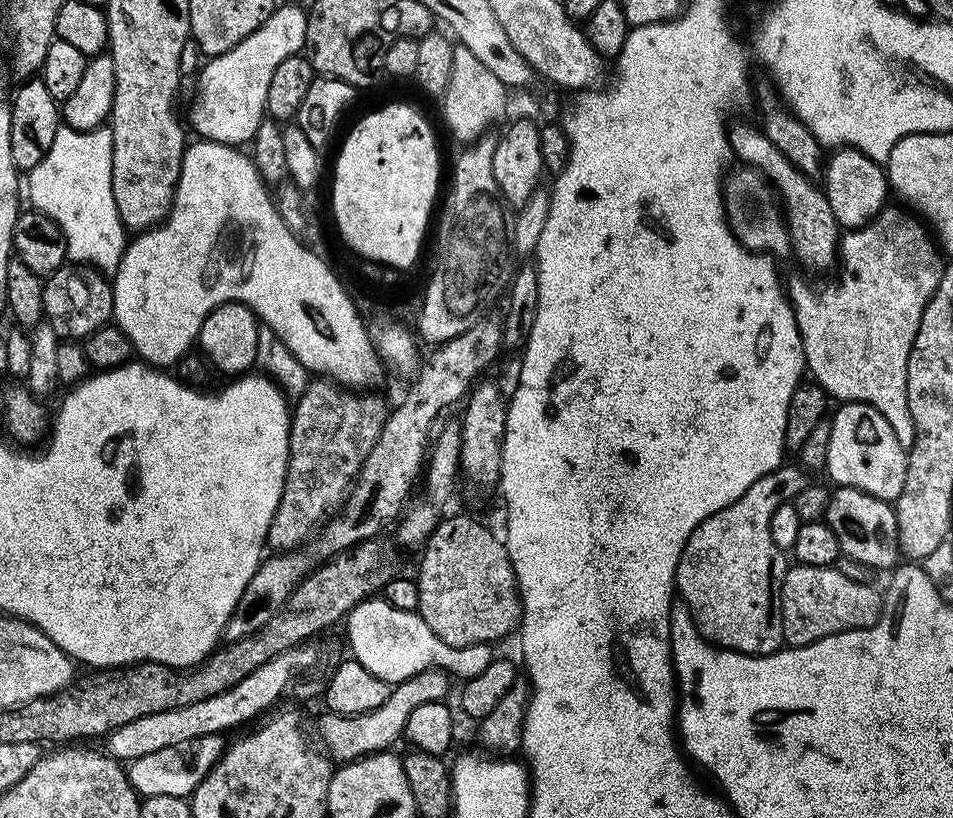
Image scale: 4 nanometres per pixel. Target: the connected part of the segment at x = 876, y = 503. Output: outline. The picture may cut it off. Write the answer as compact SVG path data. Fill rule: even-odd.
M837 487L828 503L827 522L838 534L841 553L877 570L891 569L900 556L896 509L882 498L874 498L857 488ZM893 563L893 564L892 564ZM892 564L892 565L891 565Z

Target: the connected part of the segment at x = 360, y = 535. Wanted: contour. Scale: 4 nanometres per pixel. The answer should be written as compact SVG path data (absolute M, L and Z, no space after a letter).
M482 318L470 331L433 347L429 356L427 353L419 376L409 387L413 388L405 394L404 401L397 408L393 407L389 411L382 426L382 434L378 434L378 442L374 442L370 458L362 462L362 470L352 484L347 500L340 511L319 529L314 545L316 544L316 552L320 558L331 558L337 552L345 552L347 548L360 544L363 540L377 539L383 533L380 531L392 519L393 523L401 515L402 509L409 503L408 495L411 494L416 479L419 476L421 479L422 469L430 452L430 441L434 436L434 432L431 432L432 423L439 418L440 411L447 404L459 405L467 397L472 385L484 374L482 372L492 363L493 367L501 355L501 321L496 318L488 319Z

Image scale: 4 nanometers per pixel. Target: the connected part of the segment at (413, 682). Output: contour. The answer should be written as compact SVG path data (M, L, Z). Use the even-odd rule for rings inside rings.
M437 668L426 669L422 673L414 674L413 677L393 687L390 698L378 710L370 710L361 716L334 716L324 714L320 720L320 736L324 739L323 747L329 757L336 762L356 760L360 756L367 756L370 752L383 752L393 747L392 743L403 737L404 727L410 718L410 713L417 706L426 702L447 701L448 682L450 676Z

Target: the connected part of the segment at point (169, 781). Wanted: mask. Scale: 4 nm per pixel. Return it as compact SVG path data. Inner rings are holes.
M223 735L203 736L202 738L194 738L190 742L182 742L178 746L166 746L166 750L154 750L154 754L146 754L142 758L131 761L127 765L128 780L136 789L141 797L150 796L179 796L181 798L191 797L192 791L202 782L202 778L206 778L206 774L210 774L210 770L224 756L226 740Z

